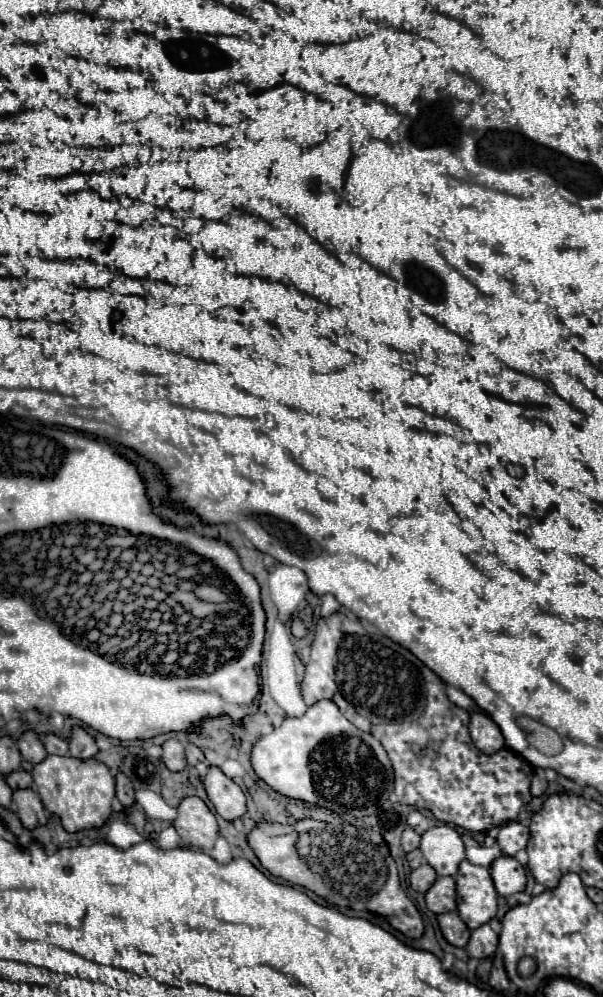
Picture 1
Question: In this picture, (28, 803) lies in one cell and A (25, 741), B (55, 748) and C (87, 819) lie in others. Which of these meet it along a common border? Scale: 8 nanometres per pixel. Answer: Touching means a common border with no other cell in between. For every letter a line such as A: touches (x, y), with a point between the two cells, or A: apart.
A: apart
B: apart
C: touches (41, 802)

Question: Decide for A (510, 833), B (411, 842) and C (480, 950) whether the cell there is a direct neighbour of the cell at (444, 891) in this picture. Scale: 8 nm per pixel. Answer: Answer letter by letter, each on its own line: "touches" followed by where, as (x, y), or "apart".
A: apart
B: apart
C: apart

